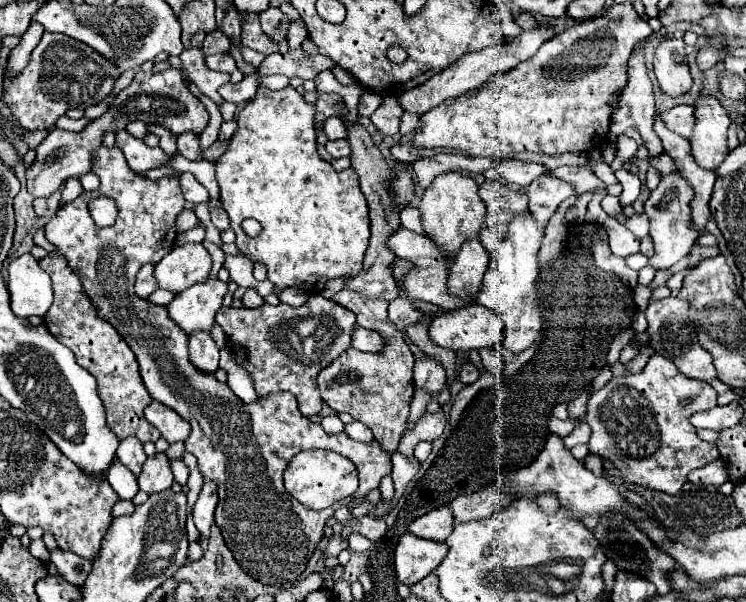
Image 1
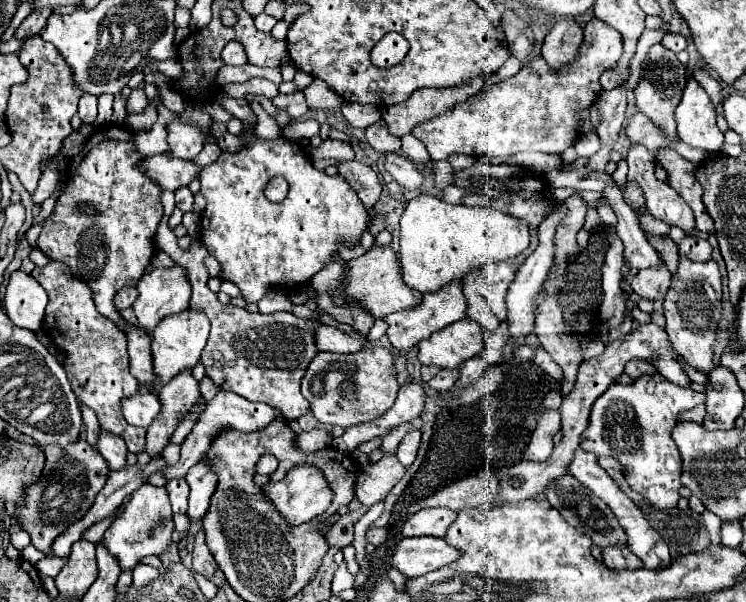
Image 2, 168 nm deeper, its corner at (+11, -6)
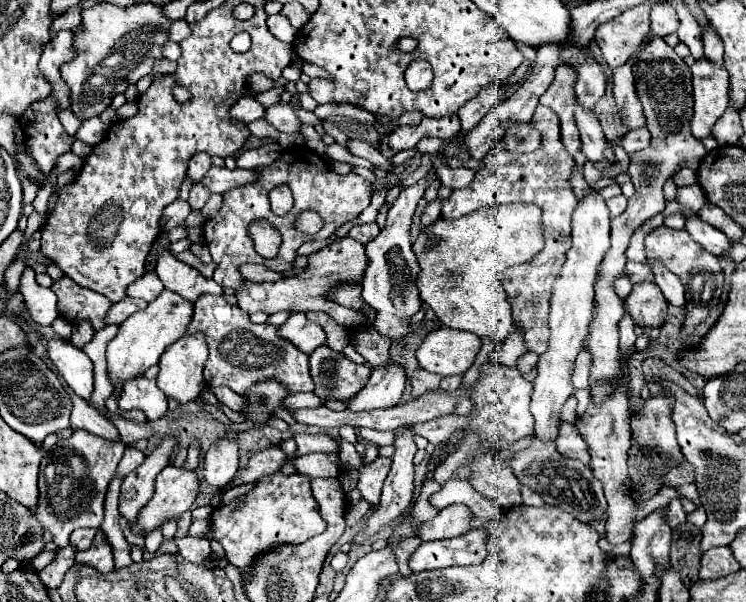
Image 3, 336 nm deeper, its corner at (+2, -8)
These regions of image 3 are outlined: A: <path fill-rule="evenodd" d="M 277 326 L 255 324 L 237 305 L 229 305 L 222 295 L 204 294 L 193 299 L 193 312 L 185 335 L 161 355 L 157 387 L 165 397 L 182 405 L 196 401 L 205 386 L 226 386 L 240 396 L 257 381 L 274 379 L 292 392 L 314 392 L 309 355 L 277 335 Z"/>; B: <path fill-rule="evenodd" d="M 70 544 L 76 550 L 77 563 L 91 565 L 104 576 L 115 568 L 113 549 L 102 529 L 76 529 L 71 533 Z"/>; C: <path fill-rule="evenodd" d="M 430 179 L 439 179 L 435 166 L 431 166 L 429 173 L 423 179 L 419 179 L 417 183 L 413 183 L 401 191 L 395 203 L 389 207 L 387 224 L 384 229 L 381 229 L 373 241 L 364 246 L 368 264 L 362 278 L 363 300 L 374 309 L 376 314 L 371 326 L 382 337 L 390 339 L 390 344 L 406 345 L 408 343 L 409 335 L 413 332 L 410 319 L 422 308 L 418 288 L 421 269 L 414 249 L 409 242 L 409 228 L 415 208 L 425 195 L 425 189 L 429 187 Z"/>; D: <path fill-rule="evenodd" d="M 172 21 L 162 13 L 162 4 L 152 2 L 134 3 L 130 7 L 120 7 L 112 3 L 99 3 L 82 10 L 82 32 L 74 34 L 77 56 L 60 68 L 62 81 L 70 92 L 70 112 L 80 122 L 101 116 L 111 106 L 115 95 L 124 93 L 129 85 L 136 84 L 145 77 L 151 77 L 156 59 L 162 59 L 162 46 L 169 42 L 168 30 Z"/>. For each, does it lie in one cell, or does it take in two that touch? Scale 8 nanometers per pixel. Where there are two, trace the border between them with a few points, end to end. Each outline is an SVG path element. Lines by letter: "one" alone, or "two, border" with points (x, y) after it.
A: two, border (185, 335), (201, 333), (204, 336), (208, 354), (202, 369), (202, 379), (206, 385)
B: two, border (96, 530), (89, 546), (76, 552)
C: one
D: one

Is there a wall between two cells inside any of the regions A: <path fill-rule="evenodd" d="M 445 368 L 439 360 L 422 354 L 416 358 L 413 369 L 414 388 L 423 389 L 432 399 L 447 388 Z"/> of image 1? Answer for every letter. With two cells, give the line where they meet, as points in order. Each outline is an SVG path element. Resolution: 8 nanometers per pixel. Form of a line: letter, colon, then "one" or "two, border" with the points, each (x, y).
A: one

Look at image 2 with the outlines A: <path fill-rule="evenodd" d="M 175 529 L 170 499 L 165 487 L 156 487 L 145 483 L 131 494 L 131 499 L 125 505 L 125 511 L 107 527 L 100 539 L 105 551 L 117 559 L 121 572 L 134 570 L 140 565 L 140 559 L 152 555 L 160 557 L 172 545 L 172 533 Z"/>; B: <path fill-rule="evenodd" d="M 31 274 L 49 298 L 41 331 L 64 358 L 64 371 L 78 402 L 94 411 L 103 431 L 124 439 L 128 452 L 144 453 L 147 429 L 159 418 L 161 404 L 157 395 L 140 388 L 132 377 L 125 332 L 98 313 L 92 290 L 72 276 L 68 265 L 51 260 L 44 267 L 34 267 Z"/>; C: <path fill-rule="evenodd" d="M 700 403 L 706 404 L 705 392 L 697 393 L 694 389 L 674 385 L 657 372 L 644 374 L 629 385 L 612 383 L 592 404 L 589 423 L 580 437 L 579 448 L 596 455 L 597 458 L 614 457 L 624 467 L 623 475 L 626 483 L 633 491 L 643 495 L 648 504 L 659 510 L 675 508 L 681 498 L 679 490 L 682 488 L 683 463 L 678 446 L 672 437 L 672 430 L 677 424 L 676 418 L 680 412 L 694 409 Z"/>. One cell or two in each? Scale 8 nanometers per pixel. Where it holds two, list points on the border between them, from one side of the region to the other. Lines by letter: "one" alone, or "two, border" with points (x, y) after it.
A: one
B: two, border (140, 388), (132, 396), (125, 398), (121, 402), (121, 413), (131, 424), (146, 430)
C: one

